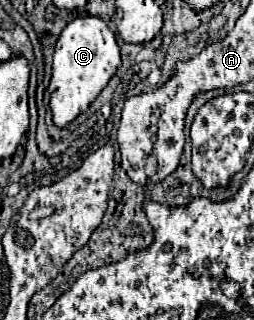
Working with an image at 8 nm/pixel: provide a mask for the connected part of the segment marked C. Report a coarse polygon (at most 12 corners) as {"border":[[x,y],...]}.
{"border":[[101,17],[57,39],[51,111],[57,127],[85,111],[121,65]]}

